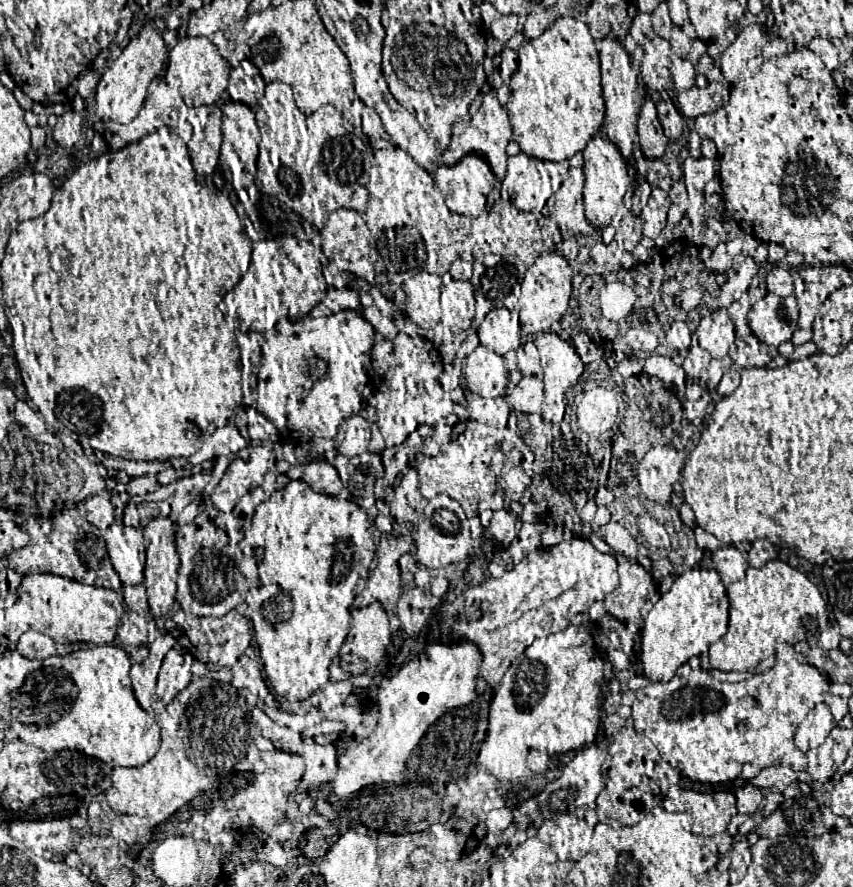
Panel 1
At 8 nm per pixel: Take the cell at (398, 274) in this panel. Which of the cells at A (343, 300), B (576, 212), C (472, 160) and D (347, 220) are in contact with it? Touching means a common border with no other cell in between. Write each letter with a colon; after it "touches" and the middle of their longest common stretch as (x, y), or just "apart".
A: apart
B: touches (557, 226)
C: touches (445, 203)
D: touches (369, 244)

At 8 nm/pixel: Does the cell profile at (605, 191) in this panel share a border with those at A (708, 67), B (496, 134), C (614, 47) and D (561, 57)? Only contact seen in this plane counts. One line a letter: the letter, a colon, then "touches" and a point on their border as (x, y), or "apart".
A: apart
B: apart
C: touches (615, 146)
D: touches (589, 141)

